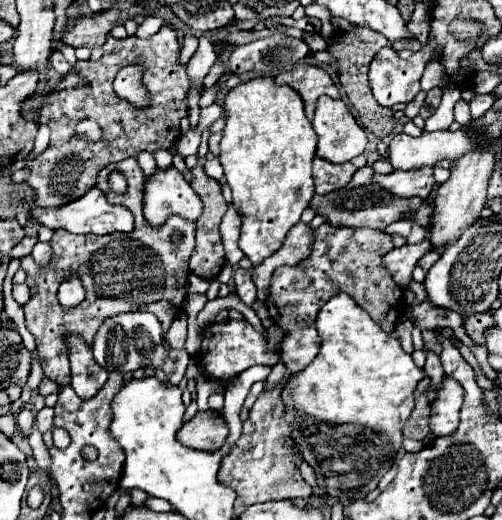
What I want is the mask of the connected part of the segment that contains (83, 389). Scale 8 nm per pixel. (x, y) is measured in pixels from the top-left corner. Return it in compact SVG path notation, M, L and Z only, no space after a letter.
M68 337L70 363L72 363L72 387L82 399L90 399L106 383L108 373L94 361L92 349L76 337Z

